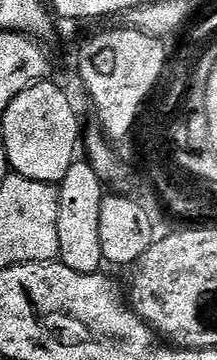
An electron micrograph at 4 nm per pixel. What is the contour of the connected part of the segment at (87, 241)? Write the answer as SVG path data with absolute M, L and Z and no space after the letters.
M75 160L68 168L68 172L64 172L64 180L57 183L58 187L58 215L56 216L56 236L58 237L58 257L57 261L62 262L68 268L72 268L72 272L80 272L81 274L97 274L103 269L102 253L100 252L100 204L105 200L107 191L102 190L103 175L96 172L96 168L90 165L86 160Z

